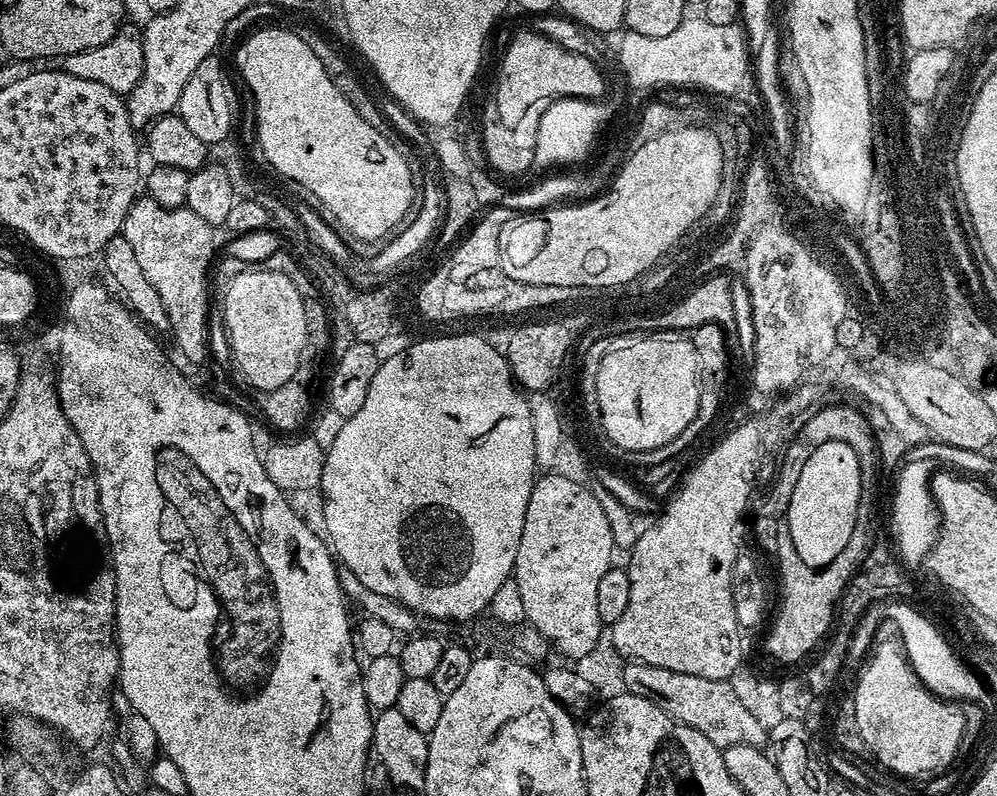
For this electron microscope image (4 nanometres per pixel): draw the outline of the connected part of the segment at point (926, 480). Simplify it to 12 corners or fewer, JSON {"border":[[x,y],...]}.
{"border":[[934,458],[905,461],[892,502],[903,560],[927,559],[940,532]]}

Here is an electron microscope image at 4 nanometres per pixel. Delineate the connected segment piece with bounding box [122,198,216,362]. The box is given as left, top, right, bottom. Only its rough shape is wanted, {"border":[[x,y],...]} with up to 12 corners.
{"border":[[137,199],[122,235],[188,362],[210,351],[213,225]]}

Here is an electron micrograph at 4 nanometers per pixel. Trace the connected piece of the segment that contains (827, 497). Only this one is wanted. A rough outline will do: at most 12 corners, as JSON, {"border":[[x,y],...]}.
{"border":[[844,438],[806,458],[788,503],[794,550],[825,568],[851,542],[860,463]]}

